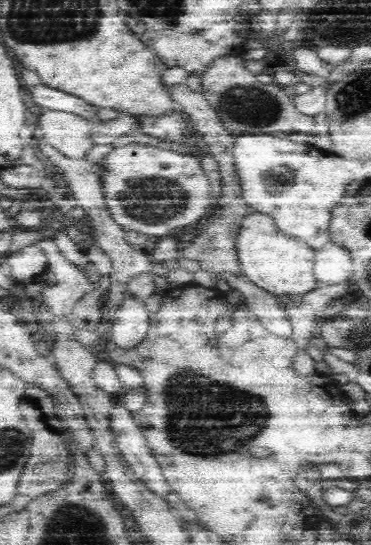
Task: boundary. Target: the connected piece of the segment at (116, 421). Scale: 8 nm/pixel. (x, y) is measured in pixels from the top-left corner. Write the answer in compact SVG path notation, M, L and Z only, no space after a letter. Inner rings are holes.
M120 397L116 399L112 412L112 429L118 450L132 467L134 476L156 497L166 501L171 493L171 486L149 447L144 430L134 423L132 413L123 405Z

